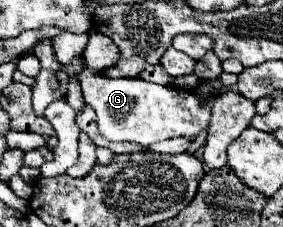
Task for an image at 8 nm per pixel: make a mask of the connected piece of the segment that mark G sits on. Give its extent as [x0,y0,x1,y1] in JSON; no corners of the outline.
[81,69,215,147]

